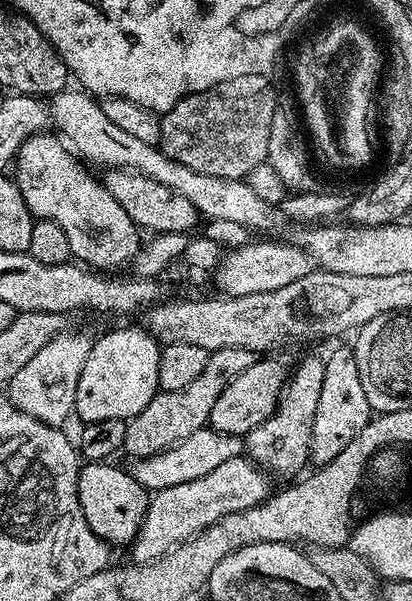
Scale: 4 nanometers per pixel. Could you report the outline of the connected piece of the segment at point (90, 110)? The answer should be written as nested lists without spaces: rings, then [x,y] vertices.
[[[68,87],[62,93],[54,94],[49,101],[49,112],[54,126],[60,129],[58,132],[62,140],[84,162],[92,166],[103,165],[104,170],[128,169],[149,179],[157,179],[157,183],[177,191],[177,195],[185,195],[185,199],[189,199],[189,203],[193,203],[193,207],[199,212],[200,218],[207,221],[225,219],[225,223],[241,223],[243,227],[259,235],[274,234],[271,233],[274,229],[285,225],[279,206],[258,197],[247,180],[201,175],[201,171],[193,171],[193,167],[185,167],[185,163],[169,159],[169,155],[165,155],[158,145],[141,142],[113,124],[105,116],[105,111],[101,111],[99,101],[92,94],[74,88]]]

